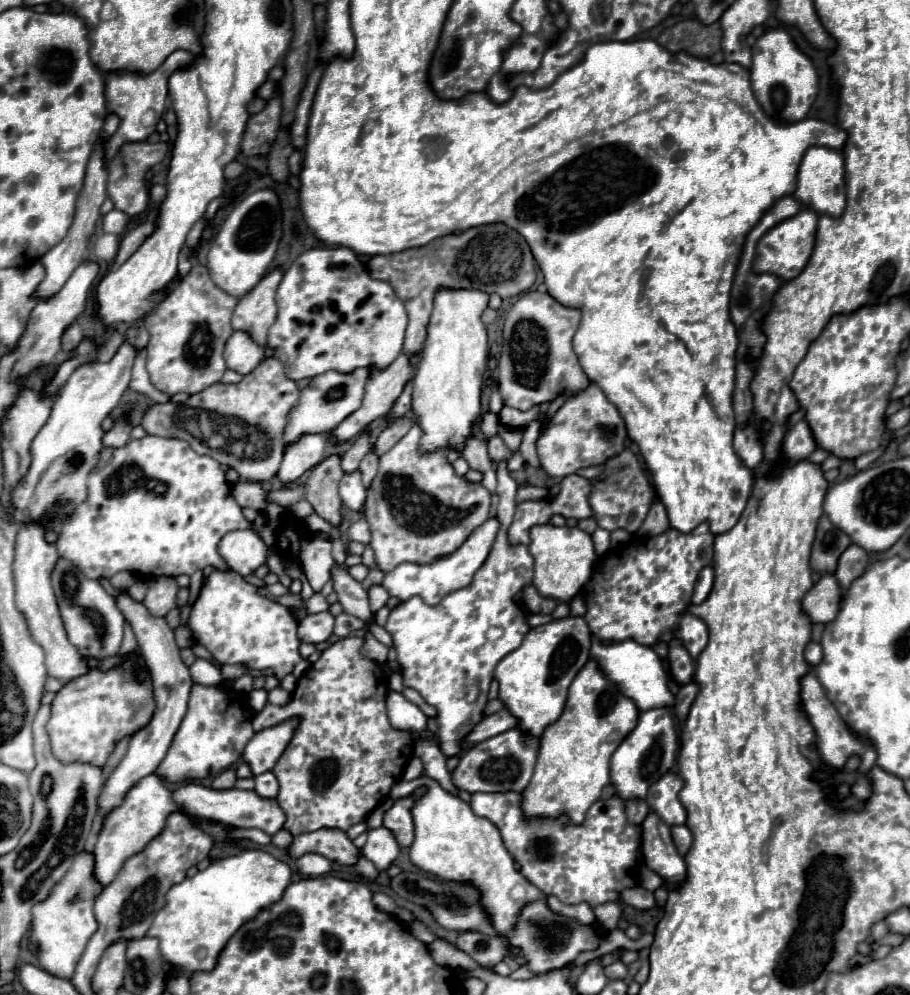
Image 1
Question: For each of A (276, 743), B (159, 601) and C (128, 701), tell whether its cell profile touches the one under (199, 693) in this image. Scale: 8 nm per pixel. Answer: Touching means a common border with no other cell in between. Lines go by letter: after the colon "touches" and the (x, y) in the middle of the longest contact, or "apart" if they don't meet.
A: touches (246, 746)
B: apart
C: apart

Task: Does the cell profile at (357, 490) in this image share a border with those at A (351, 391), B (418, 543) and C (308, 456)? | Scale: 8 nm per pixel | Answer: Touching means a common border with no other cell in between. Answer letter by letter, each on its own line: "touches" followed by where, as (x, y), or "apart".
A: apart
B: touches (365, 497)
C: apart

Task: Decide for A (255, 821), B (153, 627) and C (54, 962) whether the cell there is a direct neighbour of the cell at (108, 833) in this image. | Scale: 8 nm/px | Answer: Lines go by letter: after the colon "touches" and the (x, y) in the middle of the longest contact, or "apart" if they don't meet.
A: touches (175, 803)
B: touches (127, 790)
C: touches (94, 872)

